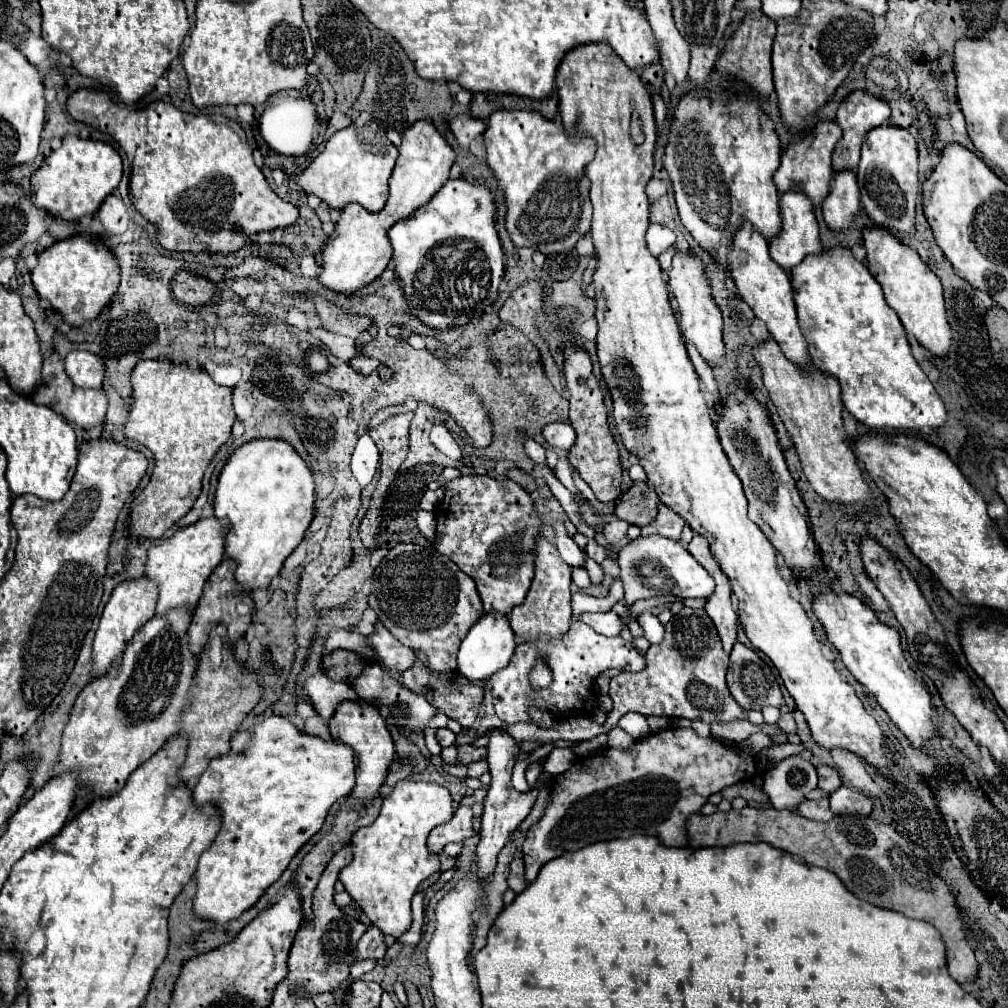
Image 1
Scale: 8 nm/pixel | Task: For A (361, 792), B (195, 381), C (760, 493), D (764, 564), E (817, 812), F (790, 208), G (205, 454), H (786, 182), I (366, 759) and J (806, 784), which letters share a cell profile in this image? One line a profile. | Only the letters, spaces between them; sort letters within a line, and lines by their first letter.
A I
B G
C
D
E
F
H
J

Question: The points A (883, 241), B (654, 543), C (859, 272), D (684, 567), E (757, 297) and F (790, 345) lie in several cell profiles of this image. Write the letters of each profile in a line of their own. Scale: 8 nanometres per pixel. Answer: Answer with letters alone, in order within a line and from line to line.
A
B D
C
E F

